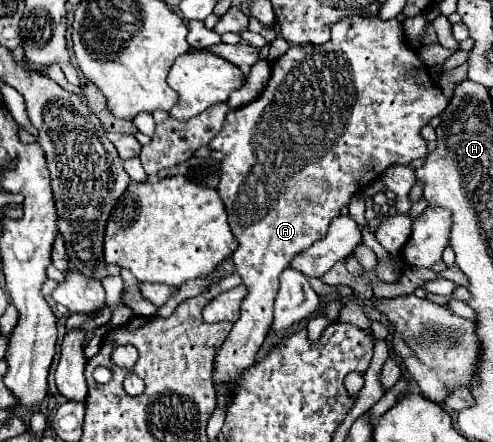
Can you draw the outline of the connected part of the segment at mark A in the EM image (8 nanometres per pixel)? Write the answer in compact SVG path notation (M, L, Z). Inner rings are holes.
M351 17L351 19L341 19L339 23L335 23L335 27L331 29L331 39L327 41L327 43L323 43L323 45L291 45L289 47L289 51L283 55L283 57L279 57L275 63L273 63L273 67L271 67L271 79L269 79L269 83L265 85L265 89L263 89L263 93L255 99L255 101L251 101L251 103L247 103L247 105L243 105L243 107L239 107L239 109L235 109L235 111L229 111L229 115L227 115L227 119L225 119L225 123L223 123L223 129L219 131L219 135L215 135L213 139L211 139L211 143L209 143L209 147L213 149L213 151L221 151L221 153L225 153L225 159L221 161L221 181L219 181L219 187L217 187L217 191L219 191L219 195L221 195L221 199L223 199L223 203L225 203L225 209L227 209L227 215L229 215L229 227L231 227L231 231L233 231L233 235L237 237L237 241L239 241L239 247L233 251L233 255L231 255L231 259L233 259L233 263L235 263L235 271L239 273L239 277L243 279L243 285L247 287L247 297L243 299L243 303L241 303L241 317L239 317L239 321L235 321L235 325L233 325L233 329L231 329L231 333L227 335L227 339L225 339L225 343L219 347L219 351L217 351L217 355L215 355L215 361L213 361L213 385L215 387L219 387L219 385L225 385L225 387L229 387L229 391L233 393L233 387L239 383L239 379L241 379L241 375L243 375L243 371L245 369L249 369L253 363L255 363L255 357L257 357L257 351L261 349L261 345L263 345L263 341L265 341L265 335L267 335L267 327L271 325L271 315L273 315L273 299L275 299L275 295L277 295L277 289L279 289L279 275L283 273L283 269L287 269L287 265L289 265L289 261L297 255L297 253L301 253L301 251L305 251L307 247L311 247L315 241L319 241L319 239L323 239L325 235L327 235L327 229L329 229L329 223L335 219L335 217L339 217L341 215L341 209L343 207L347 207L349 205L349 201L351 201L351 197L357 193L357 191L361 191L363 187L367 187L371 181L375 181L387 167L391 167L391 165L407 165L407 163L411 163L413 159L419 159L419 157L425 157L427 155L427 143L425 143L425 139L421 137L421 129L433 119L433 117L437 117L437 115L441 115L443 111L445 111L445 107L447 107L447 99L445 99L445 95L441 93L441 89L433 83L433 79L431 79L431 75L429 75L429 69L419 61L419 57L417 57L417 51L411 47L411 43L405 39L405 33L403 33L403 27L401 27L401 23L397 21L397 19L389 19L389 21L381 21L379 17L371 17L371 19L367 19L367 17Z

